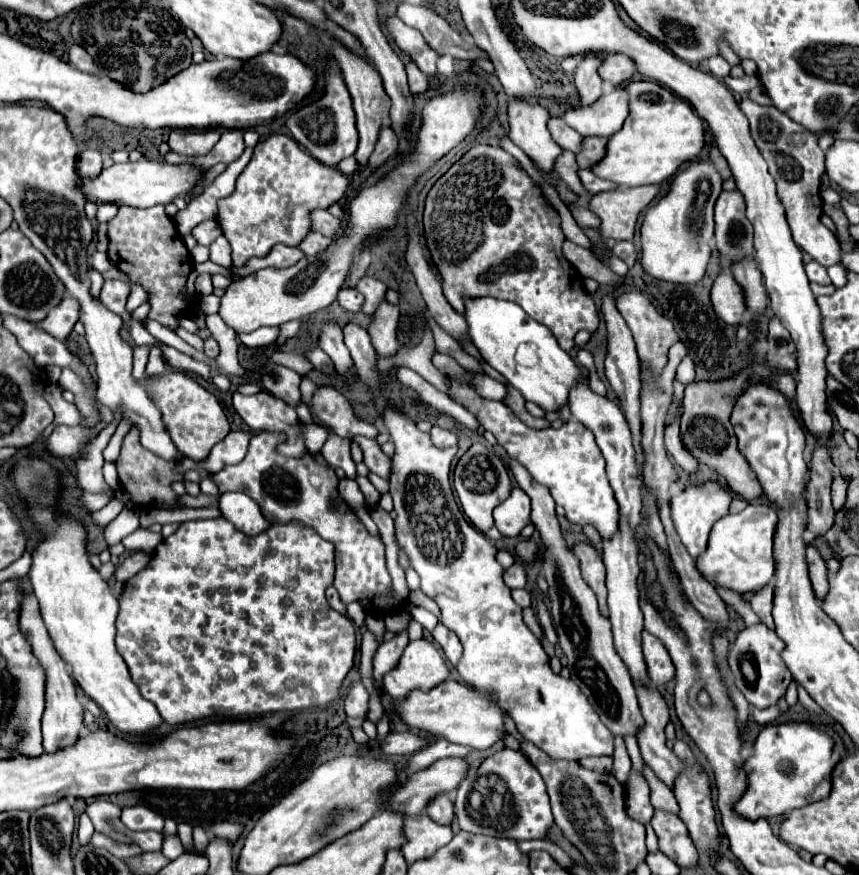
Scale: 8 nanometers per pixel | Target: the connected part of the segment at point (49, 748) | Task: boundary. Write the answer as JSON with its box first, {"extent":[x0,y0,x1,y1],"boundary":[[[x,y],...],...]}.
{"extent":[20,597,84,753],"boundary":[[[26,597],[20,613],[20,623],[22,631],[28,635],[28,641],[32,649],[36,651],[36,657],[44,665],[44,671],[48,675],[48,685],[46,685],[46,711],[42,717],[42,737],[44,737],[44,751],[46,753],[56,753],[60,749],[76,745],[82,729],[82,717],[84,717],[84,707],[80,705],[76,697],[76,685],[74,679],[66,673],[66,665],[62,657],[52,649],[52,639],[48,637],[48,629],[44,629],[44,621],[40,617],[40,609],[36,605],[36,597]]]}

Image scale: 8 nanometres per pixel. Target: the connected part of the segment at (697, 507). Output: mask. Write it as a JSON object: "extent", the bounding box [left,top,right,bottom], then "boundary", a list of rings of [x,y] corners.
{"extent":[670,479,732,559],"boundary":[[[714,479],[704,481],[700,485],[690,485],[684,491],[680,491],[676,497],[672,497],[670,507],[672,507],[672,519],[674,519],[674,525],[676,525],[676,531],[678,531],[680,539],[682,539],[682,543],[686,545],[688,553],[694,559],[700,557],[706,551],[706,547],[708,547],[708,535],[710,535],[712,525],[720,517],[728,515],[730,503],[732,503],[732,495],[728,491],[728,487],[720,485]]]}

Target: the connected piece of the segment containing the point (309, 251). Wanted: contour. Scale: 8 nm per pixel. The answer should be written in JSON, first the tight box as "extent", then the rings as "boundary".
{"extent":[298,231,330,255],"boundary":[[[310,231],[310,233],[302,239],[302,243],[300,243],[298,247],[304,251],[304,255],[316,255],[316,253],[324,251],[328,245],[330,245],[330,239],[328,239],[328,237],[324,237],[324,235],[316,233],[316,231]]]}

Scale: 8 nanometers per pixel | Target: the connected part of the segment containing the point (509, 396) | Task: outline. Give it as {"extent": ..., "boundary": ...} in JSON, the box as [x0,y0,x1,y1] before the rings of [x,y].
{"extent":[502,385,548,429],"boundary":[[[506,385],[506,389],[508,389],[508,393],[506,393],[506,397],[504,397],[502,401],[504,401],[504,405],[508,405],[508,407],[518,415],[520,421],[524,421],[528,427],[534,427],[534,429],[544,429],[544,427],[548,427],[548,421],[546,421],[546,419],[536,419],[536,417],[532,417],[532,415],[526,411],[526,401],[522,399],[522,394],[519,391],[516,391],[512,385]]]}

